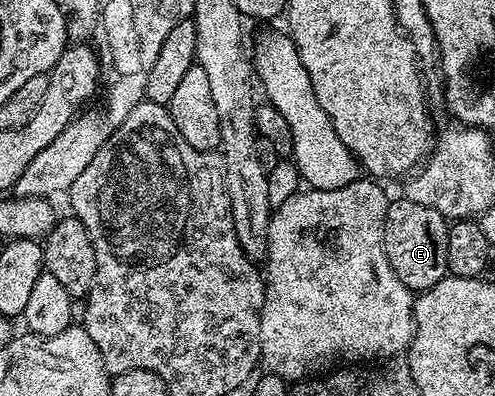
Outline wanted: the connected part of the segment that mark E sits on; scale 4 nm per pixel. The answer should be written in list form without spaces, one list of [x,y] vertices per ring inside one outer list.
[[[407,199],[391,200],[382,228],[382,246],[392,271],[412,291],[436,287],[448,275],[448,221],[432,207]]]

